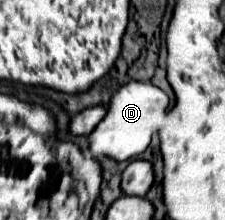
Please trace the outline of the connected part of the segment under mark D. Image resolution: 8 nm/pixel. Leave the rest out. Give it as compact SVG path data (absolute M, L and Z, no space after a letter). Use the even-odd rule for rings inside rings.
M129 81L121 89L117 89L107 105L107 115L99 121L93 133L87 135L89 149L95 157L109 157L113 161L127 161L131 157L141 155L149 143L153 133L157 131L157 123L169 105L169 97L155 87L153 83Z

